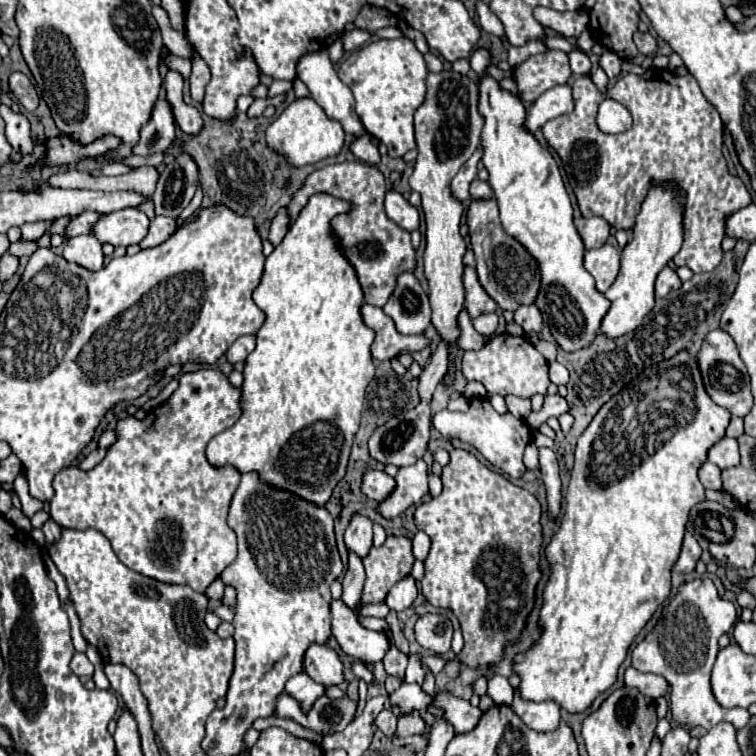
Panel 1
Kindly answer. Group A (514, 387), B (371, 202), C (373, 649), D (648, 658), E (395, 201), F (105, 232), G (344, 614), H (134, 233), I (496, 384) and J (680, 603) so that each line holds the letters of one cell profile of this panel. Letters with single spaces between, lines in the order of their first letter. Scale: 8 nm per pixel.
A I
B
C G
D J
E
F H

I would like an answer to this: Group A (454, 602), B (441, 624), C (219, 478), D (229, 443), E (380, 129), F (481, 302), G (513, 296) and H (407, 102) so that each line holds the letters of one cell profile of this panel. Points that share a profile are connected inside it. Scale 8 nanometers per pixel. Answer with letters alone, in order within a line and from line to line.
A
B
C
D
E H
F
G

